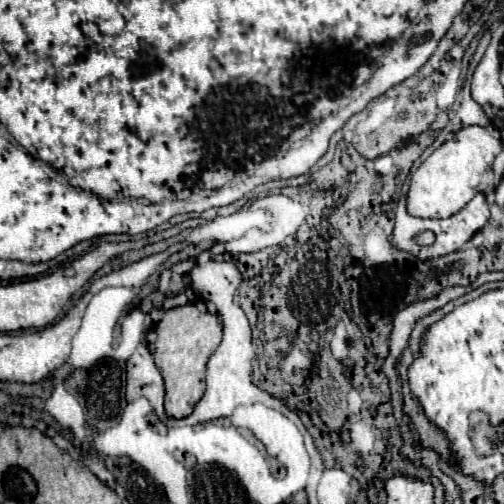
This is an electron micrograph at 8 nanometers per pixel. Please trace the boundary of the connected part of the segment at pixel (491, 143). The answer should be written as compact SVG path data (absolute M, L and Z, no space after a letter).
M466 126L454 134L452 140L436 148L412 174L408 190L408 212L416 218L450 218L462 210L478 192L484 192L492 182L492 162L502 150L498 138L494 138L482 126Z

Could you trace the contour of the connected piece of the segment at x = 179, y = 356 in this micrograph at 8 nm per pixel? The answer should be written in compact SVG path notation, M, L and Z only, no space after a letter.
M188 302L168 310L154 330L158 334L154 362L166 384L166 414L172 418L186 418L204 394L204 370L210 354L222 340L222 320L218 314L202 312L194 302Z

